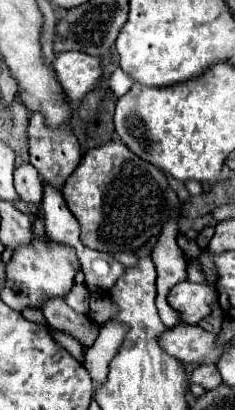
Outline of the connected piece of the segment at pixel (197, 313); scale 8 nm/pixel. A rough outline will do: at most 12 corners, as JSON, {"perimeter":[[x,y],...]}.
{"perimeter":[[183,281],[169,291],[169,305],[189,325],[211,313],[217,293]]}

